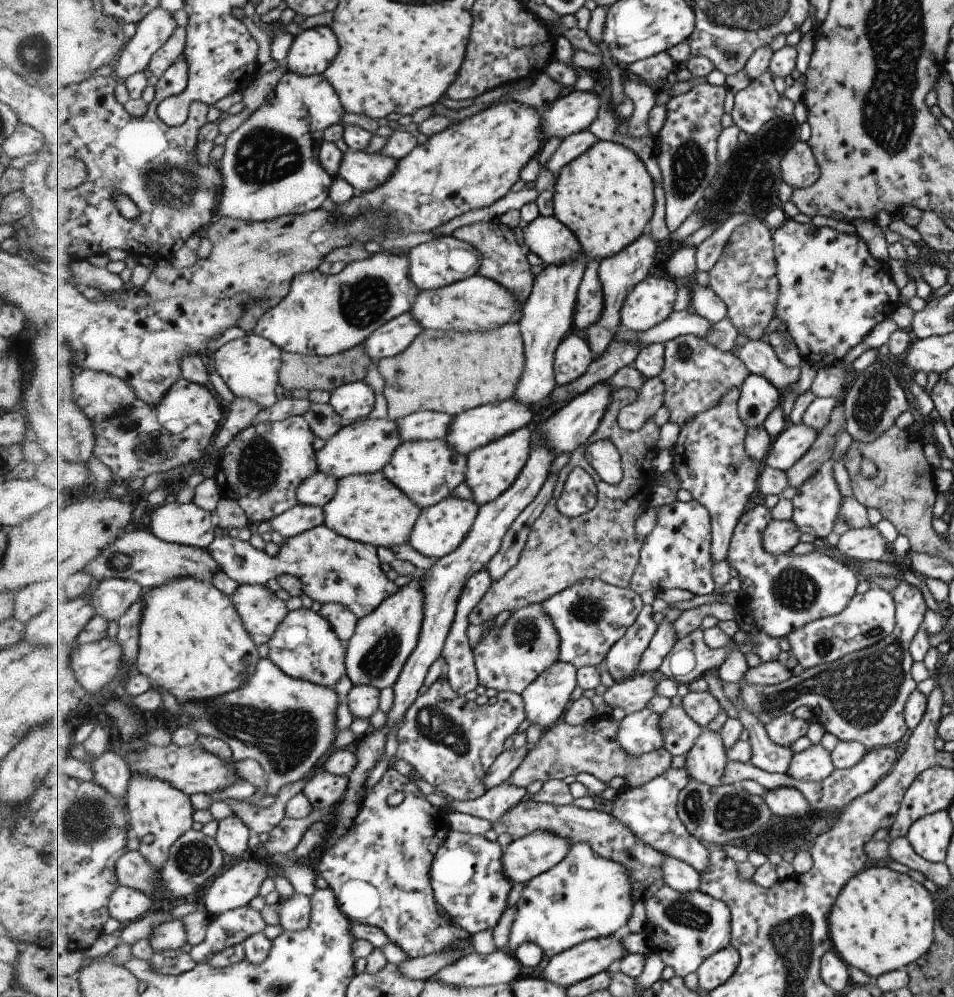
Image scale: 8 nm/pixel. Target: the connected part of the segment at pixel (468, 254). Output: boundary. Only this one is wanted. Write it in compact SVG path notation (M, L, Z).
M452 234L439 235L431 241L421 243L410 249L408 255L411 261L410 277L423 291L439 291L443 287L471 278L478 274L483 264L482 252L478 248Z

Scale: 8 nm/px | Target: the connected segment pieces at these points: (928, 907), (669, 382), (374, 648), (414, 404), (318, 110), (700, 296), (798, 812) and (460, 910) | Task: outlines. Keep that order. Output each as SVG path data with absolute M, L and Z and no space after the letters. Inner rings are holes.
M869 866L853 875L838 892L829 912L832 950L850 967L868 974L872 980L880 974L904 968L919 958L931 944L934 931L932 895L904 873L883 866Z
M680 336L665 345L666 363L659 376L667 387L664 406L670 412L669 420L680 427L700 412L716 407L731 388L740 389L752 374L741 358L731 351L720 351L698 336Z
M423 574L415 576L369 616L358 619L358 626L348 640L349 646L346 650L349 678L355 685L373 685L379 690L393 688L421 638L423 623L426 620L425 582Z
M519 322L507 323L501 328L494 331L485 332L470 332L464 333L461 331L442 331L435 329L425 329L415 340L414 343L394 357L385 357L376 362L378 372L381 374L381 378L384 380L383 394L387 402L387 414L388 418L392 421L401 421L407 418L413 413L419 411L437 411L448 412L450 415L457 416L465 411L502 400L510 399L516 396L518 391L518 384L522 379L523 373L526 371L526 346L522 335L522 328Z
M287 71L274 90L274 98L263 103L241 126L232 132L224 144L226 151L219 162L224 178L219 214L255 222L302 215L329 205L329 188L337 176L323 166L320 156L323 134L329 126L340 124L346 108L339 93L324 74L305 76Z
M689 281L691 287L690 309L707 317L713 324L729 317L725 301L710 287Z
M780 786L775 790L765 790L763 798L774 814L779 816L801 816L811 808L804 794L795 787Z
M453 830L435 855L430 875L438 904L454 924L468 930L473 936L481 931L493 931L508 907L515 884L506 875L503 857L499 842L491 842L483 835Z

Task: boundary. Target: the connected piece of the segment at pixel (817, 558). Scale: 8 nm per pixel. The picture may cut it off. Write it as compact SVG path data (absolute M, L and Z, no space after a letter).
M765 504L748 510L735 527L726 559L742 580L744 605L753 616L756 629L781 639L815 619L841 612L855 594L858 578L839 560L815 550L806 555L770 553L764 547L764 531L773 519L772 509Z

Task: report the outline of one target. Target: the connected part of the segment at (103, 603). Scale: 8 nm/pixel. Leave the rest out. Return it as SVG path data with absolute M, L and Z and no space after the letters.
M117 577L107 579L93 592L93 602L96 606L94 616L101 615L109 621L117 621L143 594L145 588L137 581Z

